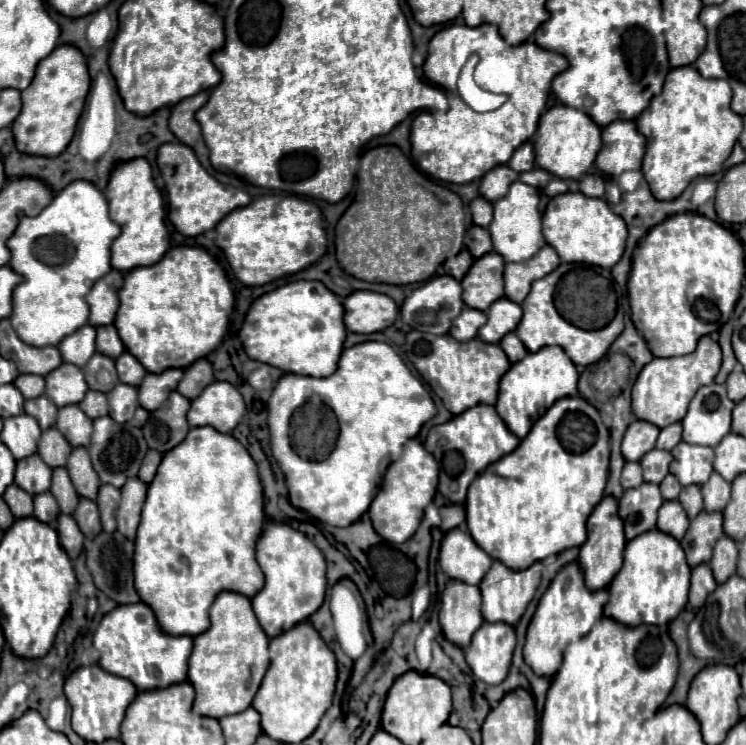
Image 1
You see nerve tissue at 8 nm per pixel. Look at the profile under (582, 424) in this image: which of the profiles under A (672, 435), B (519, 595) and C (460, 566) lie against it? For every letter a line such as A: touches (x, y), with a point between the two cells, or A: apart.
A: apart
B: touches (512, 568)
C: touches (478, 543)

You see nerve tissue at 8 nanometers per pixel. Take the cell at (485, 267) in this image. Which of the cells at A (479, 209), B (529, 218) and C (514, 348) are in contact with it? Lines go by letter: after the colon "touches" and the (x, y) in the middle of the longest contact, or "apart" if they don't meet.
A: apart
B: touches (499, 254)
C: apart

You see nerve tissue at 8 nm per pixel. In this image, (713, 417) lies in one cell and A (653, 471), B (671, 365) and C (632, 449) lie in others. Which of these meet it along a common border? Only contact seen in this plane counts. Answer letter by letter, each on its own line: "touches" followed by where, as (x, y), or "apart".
A: apart
B: touches (692, 398)
C: apart

